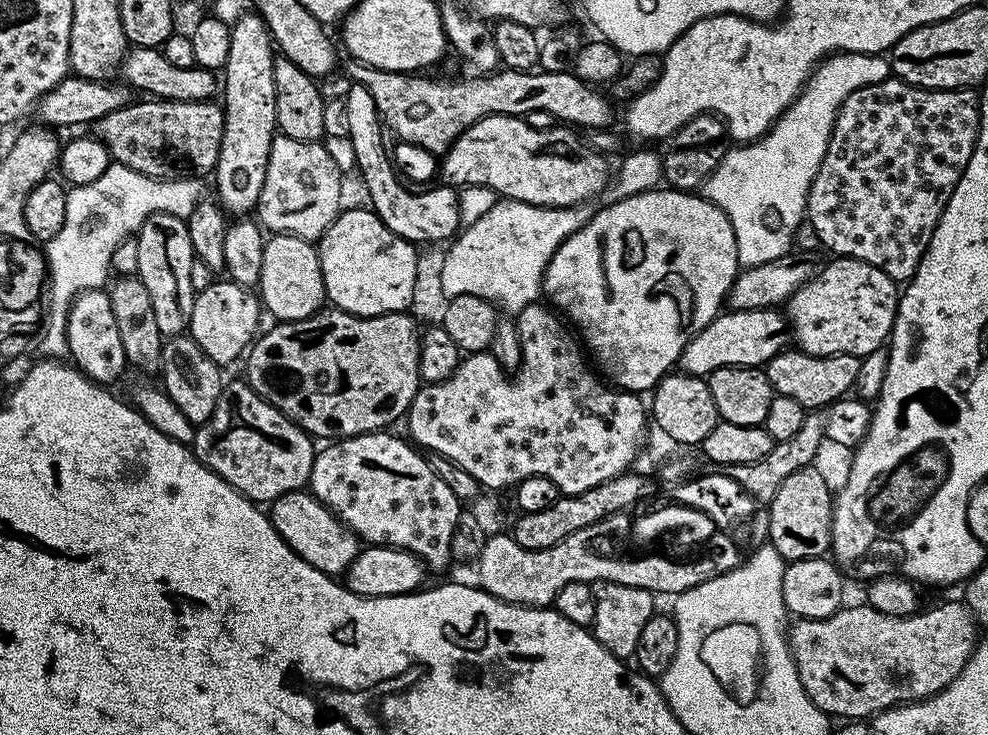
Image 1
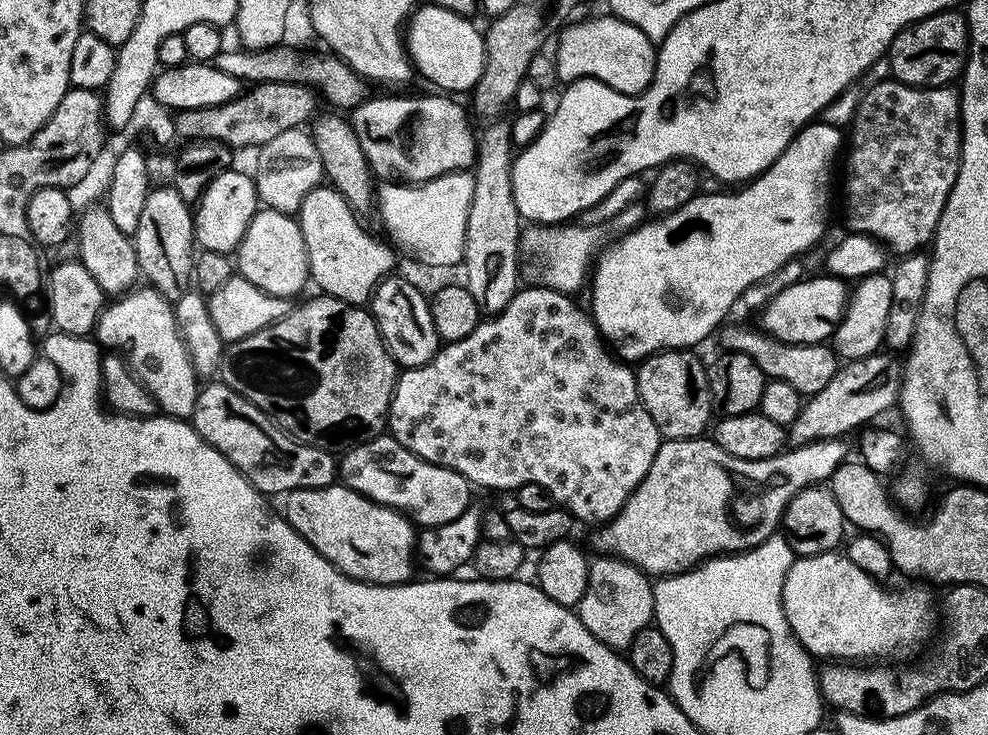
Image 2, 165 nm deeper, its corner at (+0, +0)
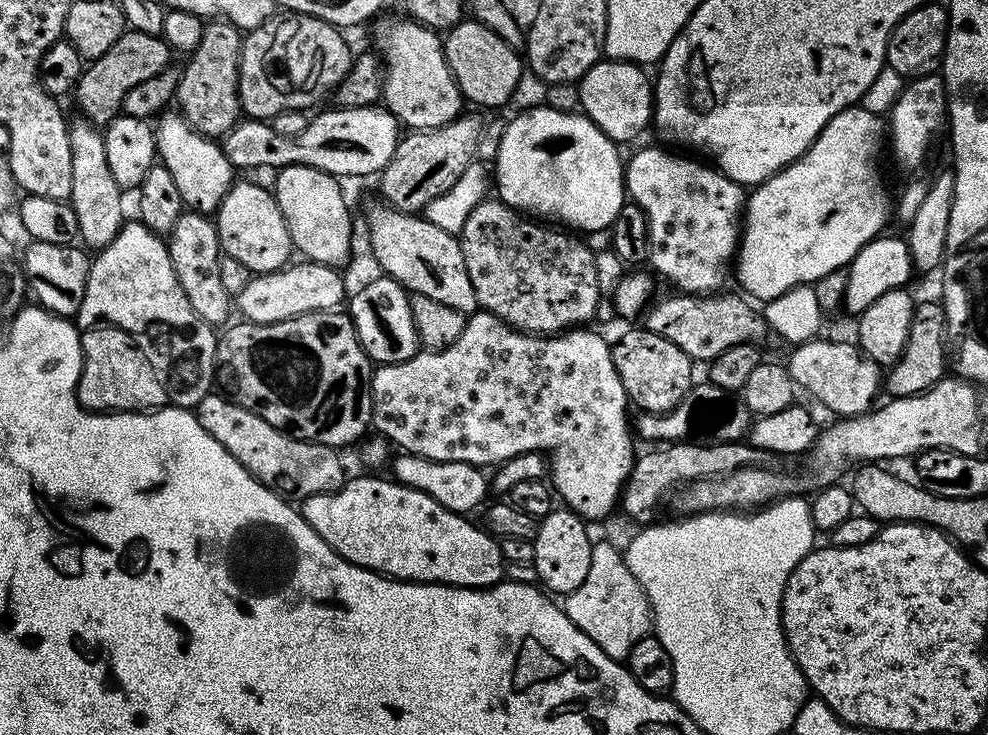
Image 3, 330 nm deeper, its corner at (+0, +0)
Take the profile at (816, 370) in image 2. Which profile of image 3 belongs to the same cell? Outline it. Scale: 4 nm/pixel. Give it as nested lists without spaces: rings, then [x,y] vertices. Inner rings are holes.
[[[672,295],[676,296],[664,296],[660,301],[657,299],[643,313],[642,324],[654,334],[662,334],[666,342],[674,342],[674,346],[678,346],[678,350],[685,352],[693,362],[711,362],[718,358],[718,354],[722,354],[722,350],[730,350],[730,346],[735,344],[759,345],[760,339],[769,335],[770,329],[763,315],[757,310],[755,312],[751,308],[753,305],[743,295]]]

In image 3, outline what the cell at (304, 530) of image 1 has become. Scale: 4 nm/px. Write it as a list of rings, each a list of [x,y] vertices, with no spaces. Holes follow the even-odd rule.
[[[364,474],[368,476],[360,476],[357,480],[352,478],[345,479],[337,492],[323,492],[322,494],[314,494],[310,498],[306,498],[299,505],[298,511],[303,516],[304,521],[312,527],[318,534],[318,538],[322,538],[333,548],[343,560],[348,560],[352,564],[356,564],[360,568],[368,568],[371,572],[378,572],[382,576],[387,576],[393,580],[403,580],[405,582],[415,582],[418,584],[447,584],[453,588],[490,588],[494,584],[499,584],[505,579],[504,568],[506,562],[500,553],[500,545],[497,537],[489,534],[479,523],[471,524],[467,515],[459,512],[451,512],[446,510],[446,506],[442,506],[438,502],[434,502],[434,498],[430,498],[430,494],[422,494],[422,490],[414,490],[405,484],[397,484],[395,479],[379,480],[379,475]]]

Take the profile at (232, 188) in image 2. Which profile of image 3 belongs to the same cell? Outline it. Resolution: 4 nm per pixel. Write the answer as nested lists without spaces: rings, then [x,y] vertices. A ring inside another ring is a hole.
[[[165,111],[158,123],[160,125],[156,124],[154,128],[158,160],[166,166],[166,170],[170,170],[170,174],[174,174],[178,194],[182,194],[182,204],[191,211],[215,213],[234,183],[230,158],[226,158],[223,147],[215,139],[195,132],[179,111]]]

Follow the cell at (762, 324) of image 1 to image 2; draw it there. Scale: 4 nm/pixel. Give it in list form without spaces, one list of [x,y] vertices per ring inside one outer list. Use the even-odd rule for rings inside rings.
[[[827,274],[809,275],[794,285],[786,286],[763,307],[758,316],[759,327],[787,344],[823,344],[835,337],[849,295],[849,285],[840,278]]]

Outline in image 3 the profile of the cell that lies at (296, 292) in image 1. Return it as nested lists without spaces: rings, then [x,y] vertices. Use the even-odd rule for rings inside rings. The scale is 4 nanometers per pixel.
[[[237,179],[226,198],[222,198],[214,219],[221,253],[238,258],[238,262],[243,262],[252,273],[277,272],[293,259],[294,249],[286,218],[282,218],[282,210],[278,210],[275,195],[262,185]]]

